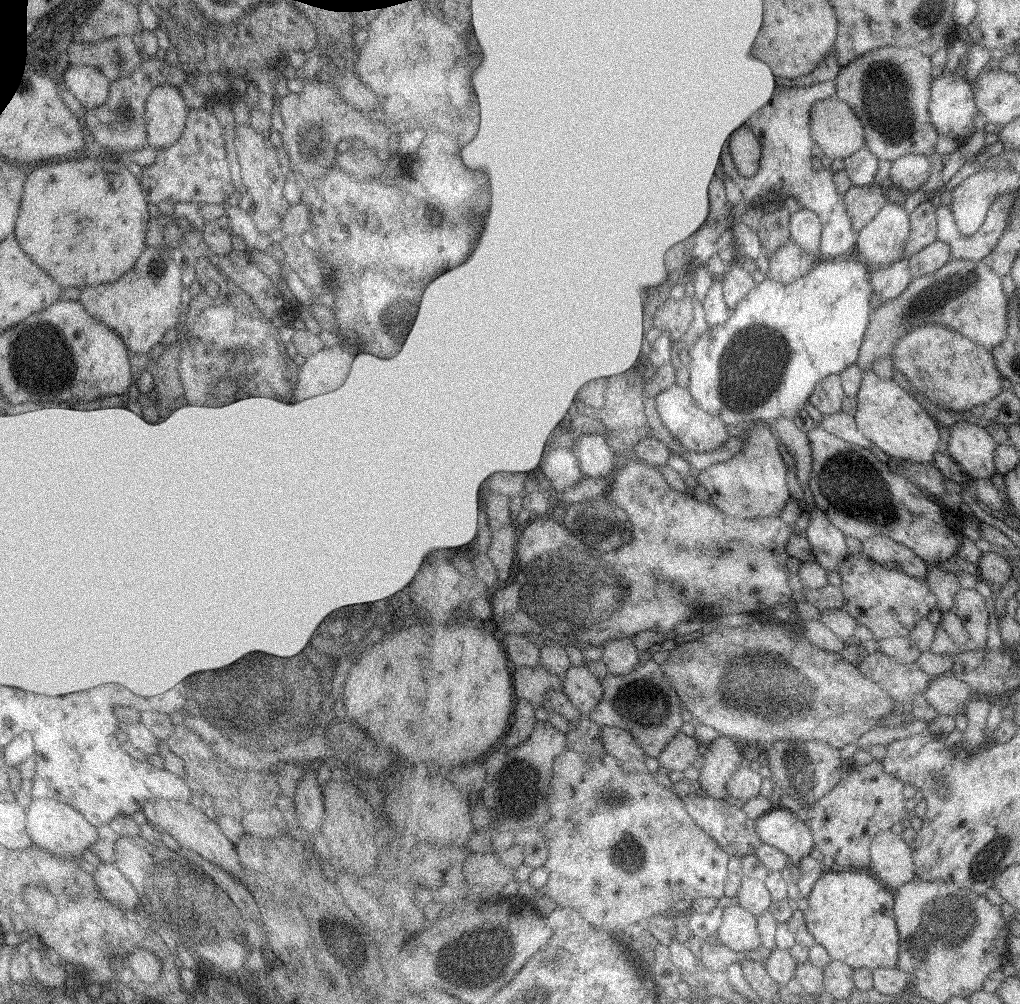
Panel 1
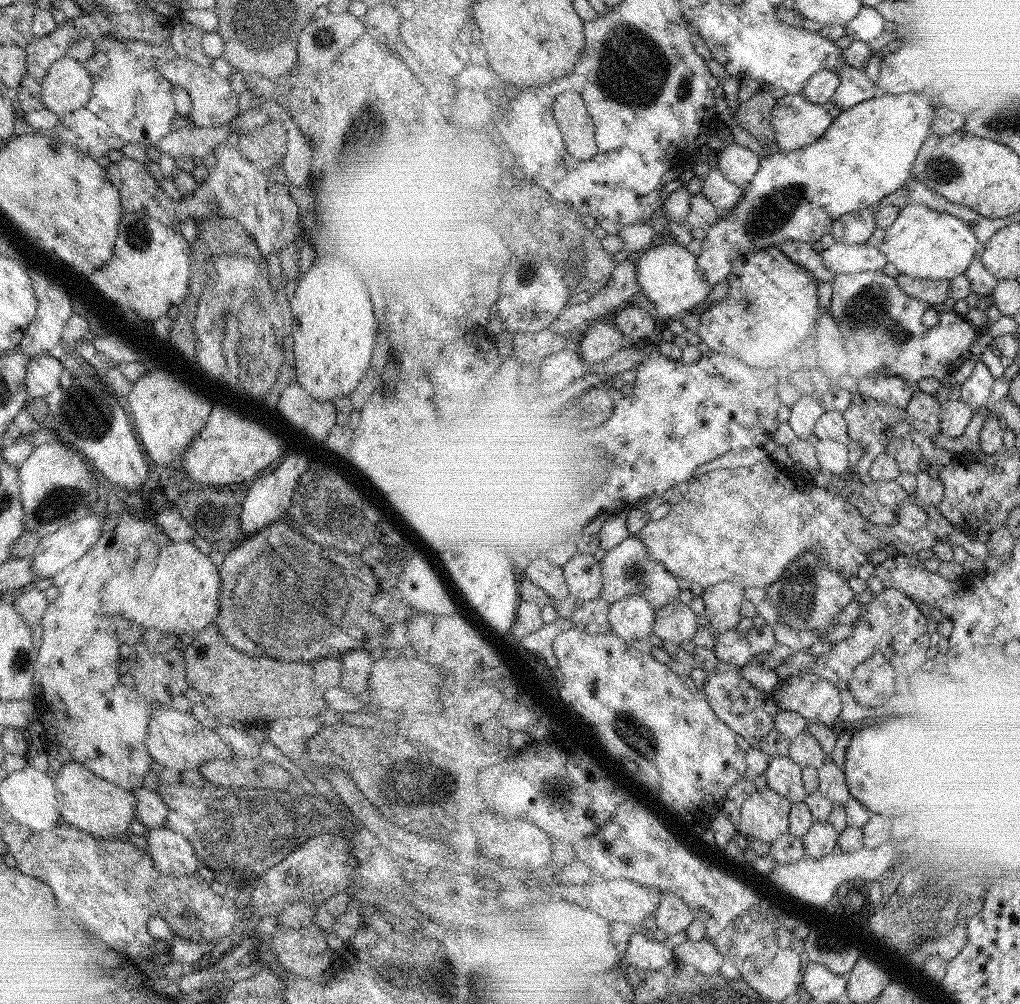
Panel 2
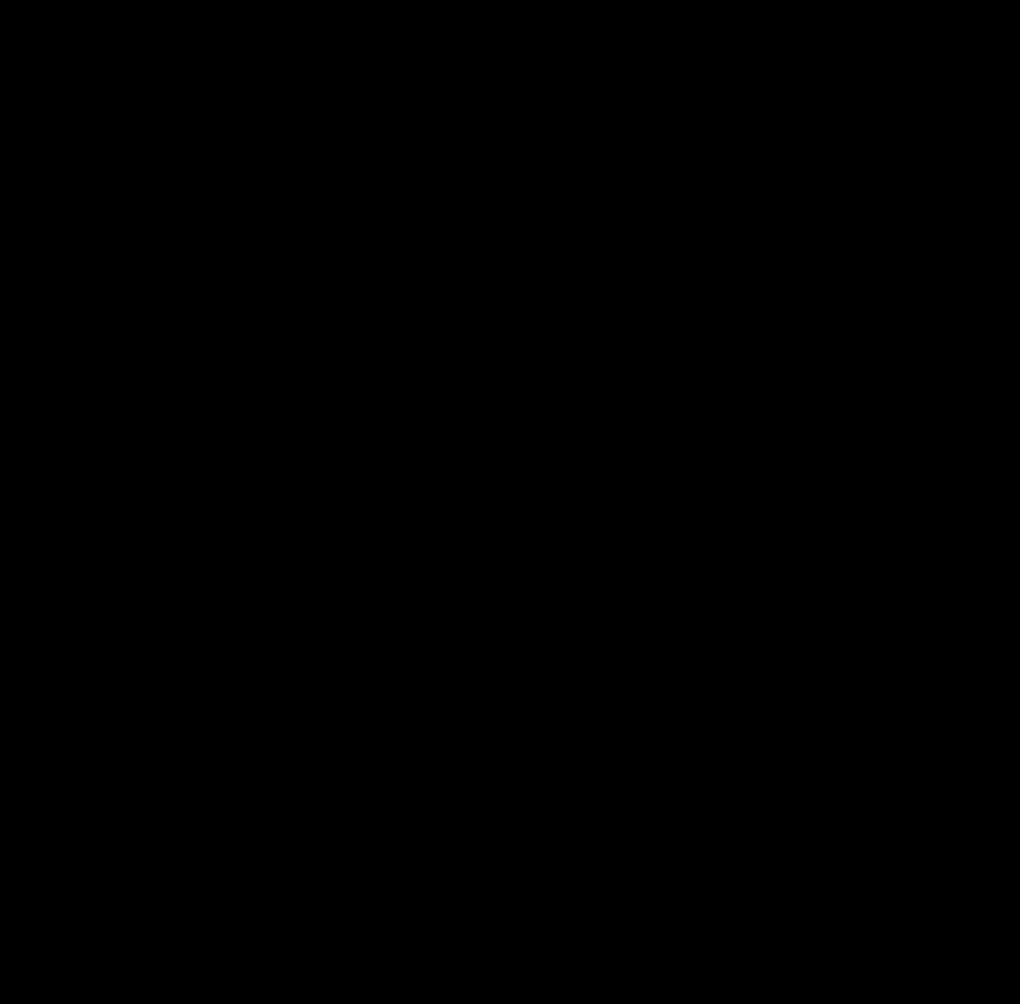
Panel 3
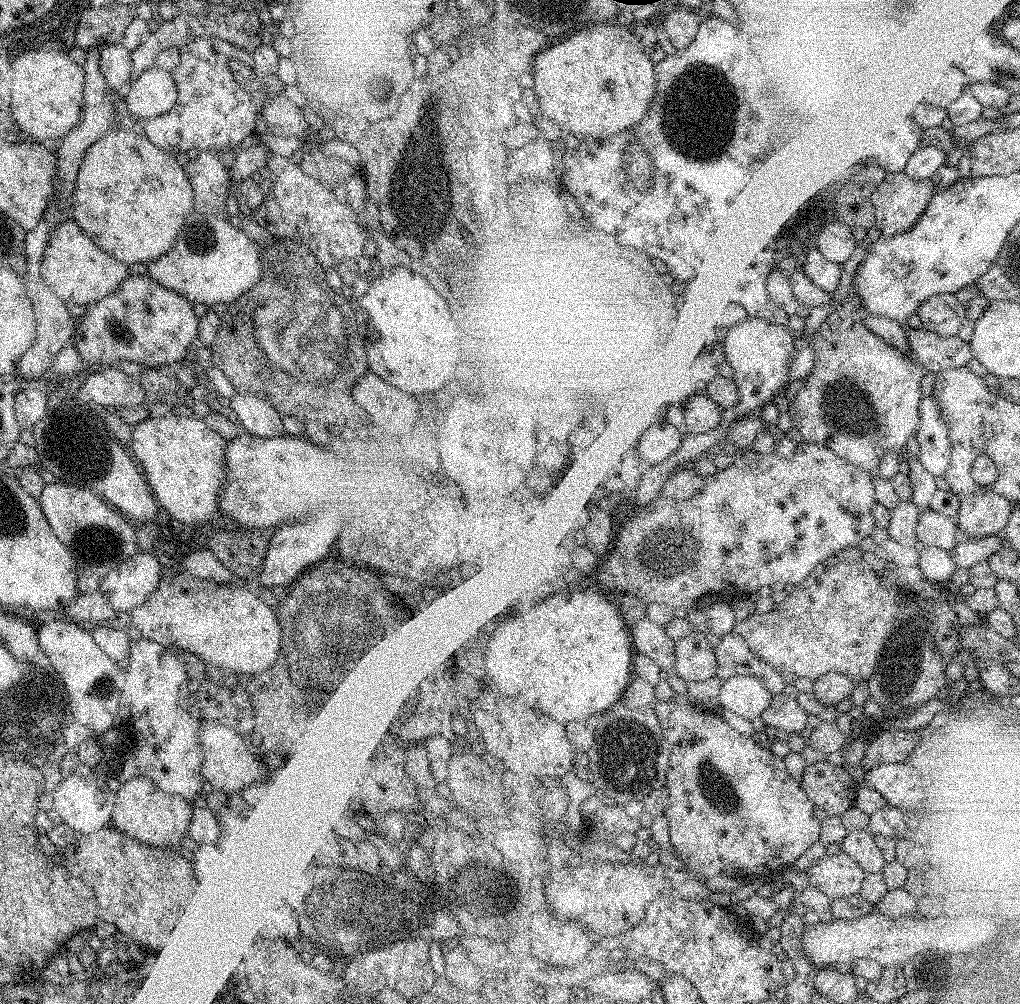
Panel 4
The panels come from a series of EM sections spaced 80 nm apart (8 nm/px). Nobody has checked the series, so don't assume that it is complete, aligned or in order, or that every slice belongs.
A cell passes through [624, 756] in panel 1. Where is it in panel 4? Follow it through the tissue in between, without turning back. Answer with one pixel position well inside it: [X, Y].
[746, 696]

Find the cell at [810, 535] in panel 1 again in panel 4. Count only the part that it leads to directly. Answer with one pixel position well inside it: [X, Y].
[935, 440]

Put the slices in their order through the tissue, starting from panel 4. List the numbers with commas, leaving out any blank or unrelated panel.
4, 2, 1

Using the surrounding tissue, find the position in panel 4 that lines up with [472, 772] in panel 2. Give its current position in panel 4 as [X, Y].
[532, 878]

